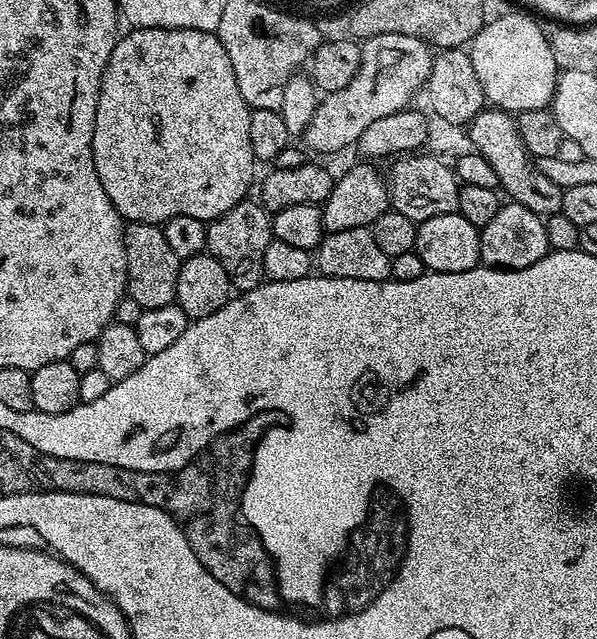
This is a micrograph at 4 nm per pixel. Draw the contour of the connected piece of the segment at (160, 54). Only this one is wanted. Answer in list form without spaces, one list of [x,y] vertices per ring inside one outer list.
[[[138,27],[121,34],[110,53],[110,61],[104,70],[100,82],[98,109],[94,121],[94,169],[98,169],[98,181],[102,181],[102,189],[106,189],[106,197],[114,205],[114,209],[128,223],[155,223],[162,225],[170,221],[170,217],[198,217],[211,221],[222,217],[234,205],[245,202],[249,198],[248,190],[253,190],[252,174],[258,168],[258,161],[250,149],[250,117],[253,110],[248,106],[242,93],[238,93],[238,81],[234,81],[234,65],[230,65],[230,57],[226,57],[226,49],[222,41],[211,31],[198,29],[182,29],[181,27]]]

